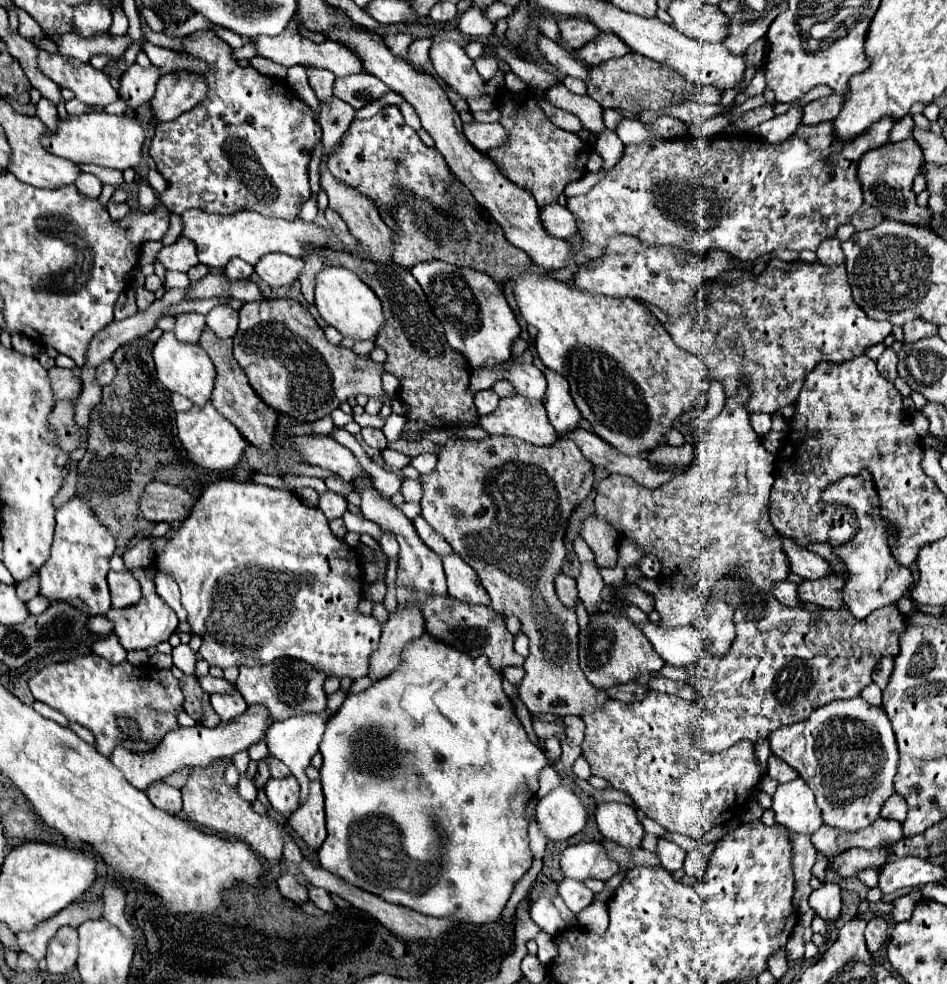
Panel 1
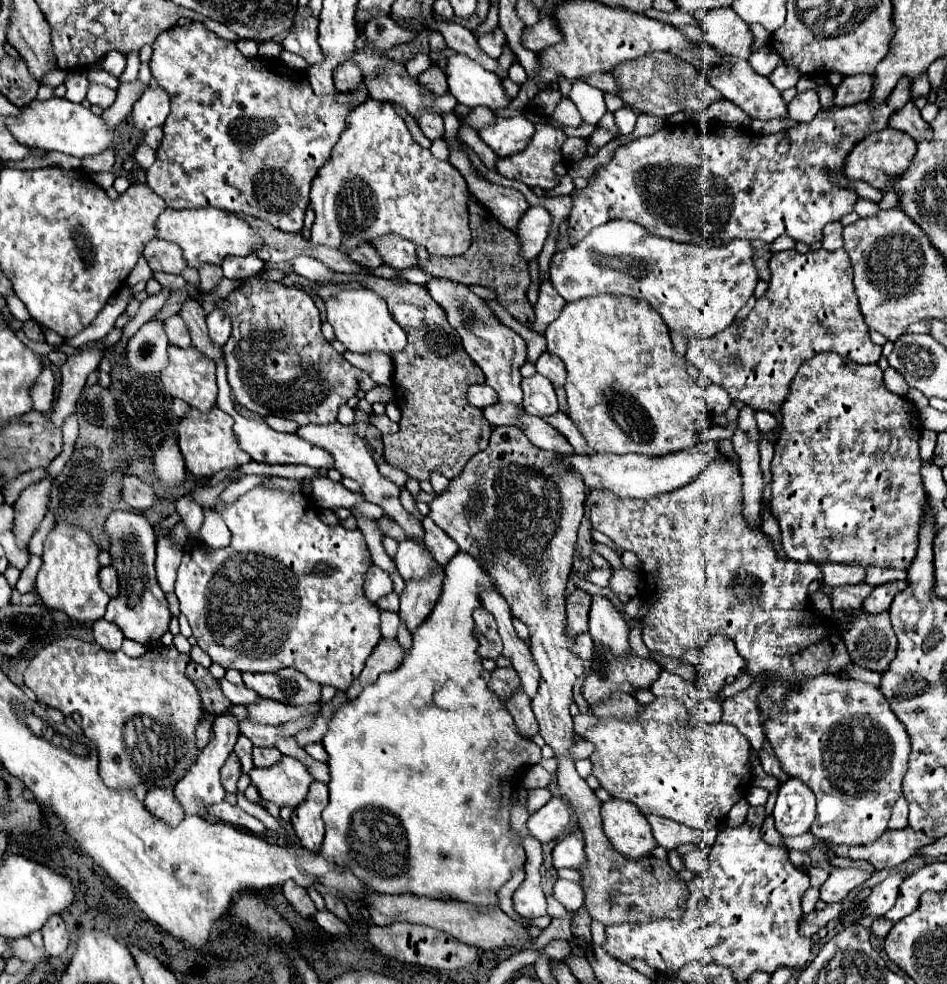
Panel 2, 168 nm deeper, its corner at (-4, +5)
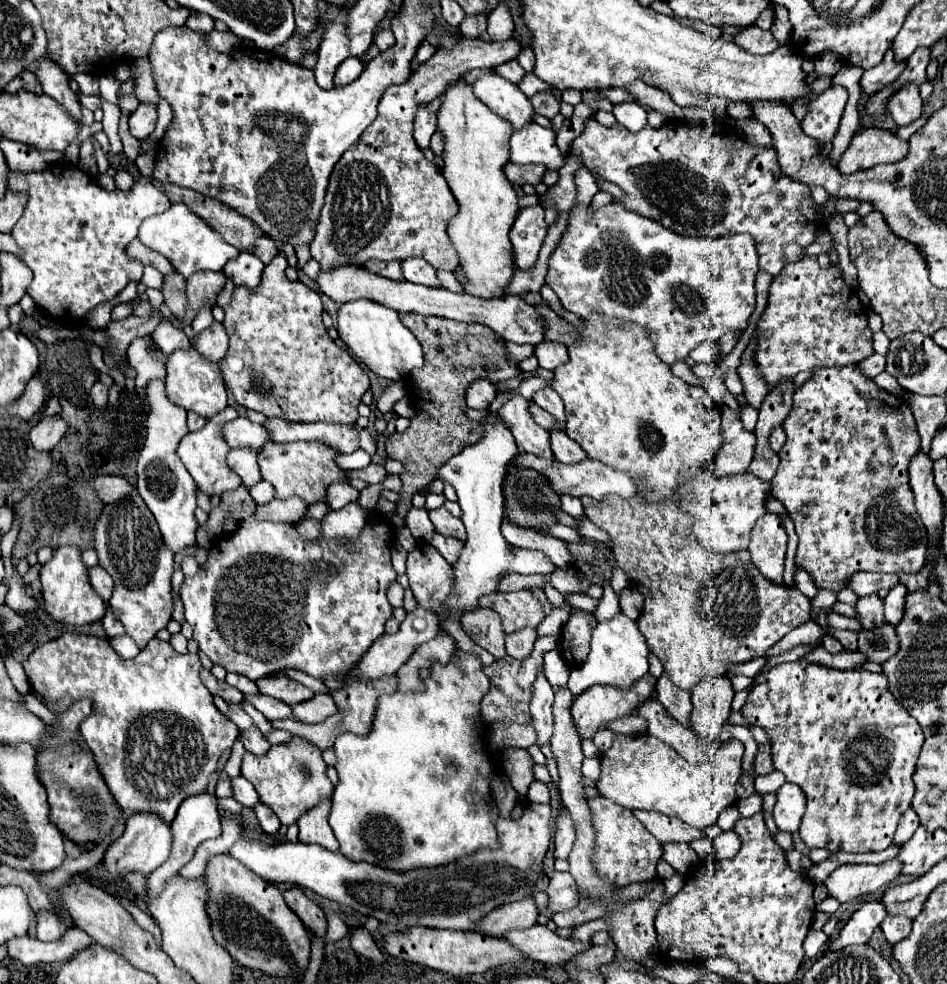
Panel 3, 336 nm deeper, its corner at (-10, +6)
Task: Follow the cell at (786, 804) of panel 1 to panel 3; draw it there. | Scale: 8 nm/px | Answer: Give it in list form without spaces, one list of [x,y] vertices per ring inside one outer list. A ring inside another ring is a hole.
[[[783,784],[777,792],[777,804],[773,810],[775,824],[781,832],[797,832],[807,810],[807,796],[795,784]]]

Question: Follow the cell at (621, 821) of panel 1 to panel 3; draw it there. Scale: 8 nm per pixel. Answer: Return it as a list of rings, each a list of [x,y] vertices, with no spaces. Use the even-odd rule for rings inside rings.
[[[603,796],[591,798],[589,806],[593,810],[593,828],[597,832],[597,848],[595,848],[595,868],[599,876],[615,886],[627,886],[631,882],[643,882],[647,878],[655,878],[655,866],[663,854],[663,846],[657,838],[635,818],[635,814]]]

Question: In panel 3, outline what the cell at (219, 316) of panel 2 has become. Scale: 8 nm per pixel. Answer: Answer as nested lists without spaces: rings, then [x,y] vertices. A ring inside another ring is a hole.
[[[213,322],[207,330],[203,330],[195,342],[195,350],[207,356],[213,362],[219,362],[229,348],[229,336],[221,322]]]

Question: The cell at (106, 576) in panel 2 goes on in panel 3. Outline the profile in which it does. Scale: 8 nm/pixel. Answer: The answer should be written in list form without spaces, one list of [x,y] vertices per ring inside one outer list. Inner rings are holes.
[[[95,566],[95,568],[89,568],[89,578],[91,578],[93,586],[95,586],[95,592],[105,602],[109,602],[109,598],[113,594],[113,580],[111,580],[111,576],[101,566]]]

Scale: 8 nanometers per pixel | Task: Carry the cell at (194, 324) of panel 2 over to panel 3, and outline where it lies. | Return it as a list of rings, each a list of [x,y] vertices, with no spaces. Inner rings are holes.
[[[175,272],[171,276],[165,276],[165,288],[163,288],[163,296],[165,296],[165,304],[169,306],[169,310],[173,312],[175,318],[185,318],[187,314],[187,280]]]

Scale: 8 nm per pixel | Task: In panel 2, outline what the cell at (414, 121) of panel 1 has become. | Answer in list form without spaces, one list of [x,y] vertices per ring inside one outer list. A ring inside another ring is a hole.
[[[433,113],[421,115],[419,117],[419,127],[425,133],[425,137],[429,137],[431,141],[443,139],[443,119],[441,119],[441,115],[433,115]]]

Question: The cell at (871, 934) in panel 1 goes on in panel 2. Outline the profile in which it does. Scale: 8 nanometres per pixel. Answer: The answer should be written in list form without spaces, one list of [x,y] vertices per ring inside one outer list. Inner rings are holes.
[[[879,917],[879,919],[873,921],[871,931],[873,931],[873,935],[877,935],[877,937],[887,937],[887,933],[891,931],[893,925],[895,925],[893,921],[889,921],[889,919],[885,919],[885,917]]]

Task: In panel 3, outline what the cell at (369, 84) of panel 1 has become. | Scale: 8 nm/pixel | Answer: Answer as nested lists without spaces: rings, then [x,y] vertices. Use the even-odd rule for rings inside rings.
[[[355,56],[343,60],[339,64],[339,70],[335,72],[335,86],[345,86],[345,84],[353,82],[355,78],[359,78],[363,68],[365,68],[365,64],[359,58],[355,58]]]

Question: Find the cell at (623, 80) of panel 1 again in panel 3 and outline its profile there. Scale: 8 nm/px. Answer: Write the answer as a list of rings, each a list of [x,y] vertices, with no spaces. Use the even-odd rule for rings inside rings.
[[[729,100],[727,102],[727,114],[731,118],[751,118],[751,108],[745,104],[745,102],[735,102],[735,100]]]

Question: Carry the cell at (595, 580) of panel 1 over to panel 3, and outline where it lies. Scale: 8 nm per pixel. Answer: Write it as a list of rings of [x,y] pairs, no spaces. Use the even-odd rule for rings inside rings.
[[[619,612],[609,620],[597,622],[597,626],[593,628],[593,636],[591,636],[591,652],[587,660],[571,672],[567,686],[575,696],[579,696],[583,690],[595,684],[611,684],[611,686],[627,688],[637,678],[647,674],[649,670],[647,656],[649,656],[649,650],[637,624],[631,618],[627,618],[623,612]]]

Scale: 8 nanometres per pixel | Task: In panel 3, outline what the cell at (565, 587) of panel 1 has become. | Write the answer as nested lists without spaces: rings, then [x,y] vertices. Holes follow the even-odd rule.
[[[575,610],[571,614],[569,622],[563,626],[563,630],[561,630],[563,640],[559,642],[559,650],[571,668],[585,662],[585,658],[589,654],[591,630],[595,628],[595,624],[597,624],[597,618],[591,612]]]

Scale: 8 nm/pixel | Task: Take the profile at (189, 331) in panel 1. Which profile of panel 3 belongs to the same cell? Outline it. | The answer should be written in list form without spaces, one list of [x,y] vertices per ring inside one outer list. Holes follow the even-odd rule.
[[[171,320],[161,322],[161,324],[157,326],[157,330],[153,332],[153,336],[155,336],[157,346],[159,346],[163,352],[167,352],[167,354],[171,354],[171,352],[177,350],[177,348],[185,350],[185,348],[191,346],[191,344],[189,344],[189,338],[185,336],[185,332],[183,332],[181,328],[173,326]]]

